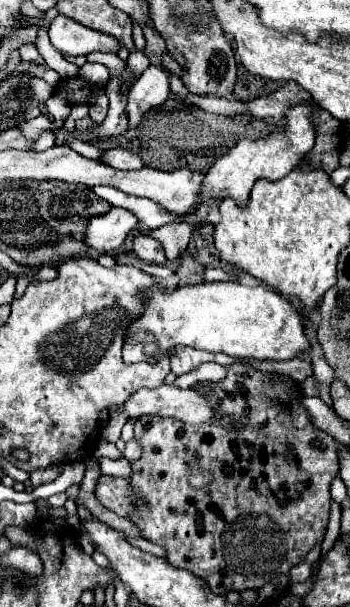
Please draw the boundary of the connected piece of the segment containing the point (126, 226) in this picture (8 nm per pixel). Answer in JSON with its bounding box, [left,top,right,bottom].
[85,207,139,253]

